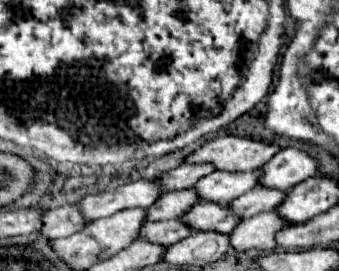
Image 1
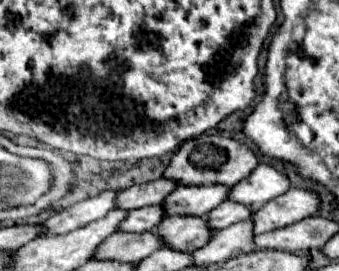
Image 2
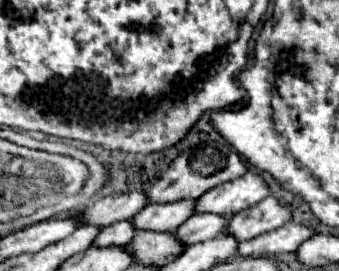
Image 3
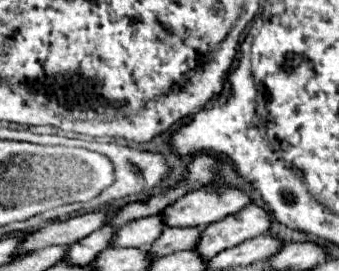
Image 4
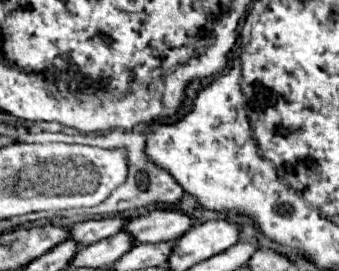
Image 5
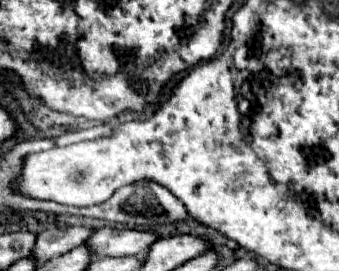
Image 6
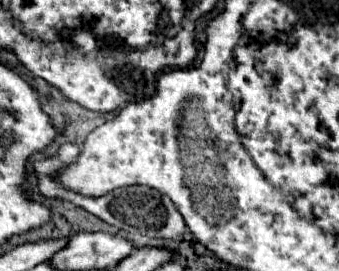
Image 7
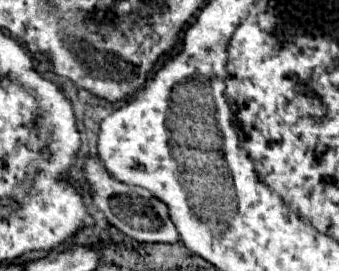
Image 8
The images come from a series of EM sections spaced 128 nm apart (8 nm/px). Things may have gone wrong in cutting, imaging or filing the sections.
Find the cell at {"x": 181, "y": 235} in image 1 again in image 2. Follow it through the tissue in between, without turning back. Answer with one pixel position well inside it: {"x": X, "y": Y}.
{"x": 128, "y": 247}

